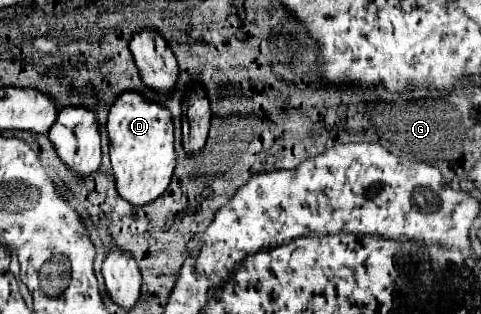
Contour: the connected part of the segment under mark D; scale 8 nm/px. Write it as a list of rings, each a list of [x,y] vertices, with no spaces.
[[[124,91],[110,107],[106,129],[118,193],[132,205],[144,205],[162,195],[176,167],[172,113],[166,107],[154,105],[138,91]]]

